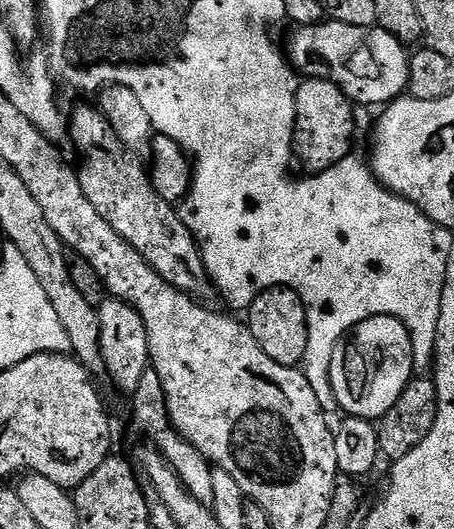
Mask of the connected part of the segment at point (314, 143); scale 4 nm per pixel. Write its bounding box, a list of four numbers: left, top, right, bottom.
[294,78,356,175]

